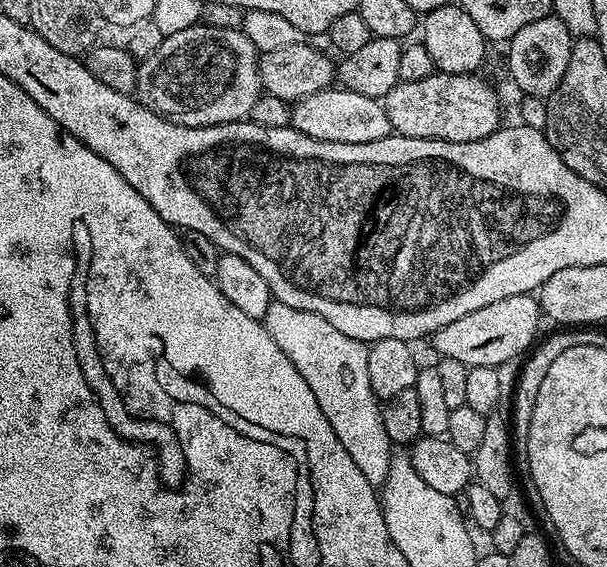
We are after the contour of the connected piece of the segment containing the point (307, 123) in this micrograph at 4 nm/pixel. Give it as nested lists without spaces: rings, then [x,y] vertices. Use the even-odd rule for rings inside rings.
[[[343,86],[323,88],[318,94],[295,101],[291,105],[291,127],[310,138],[335,144],[361,144],[374,142],[393,135],[392,123],[380,100],[358,94]]]

